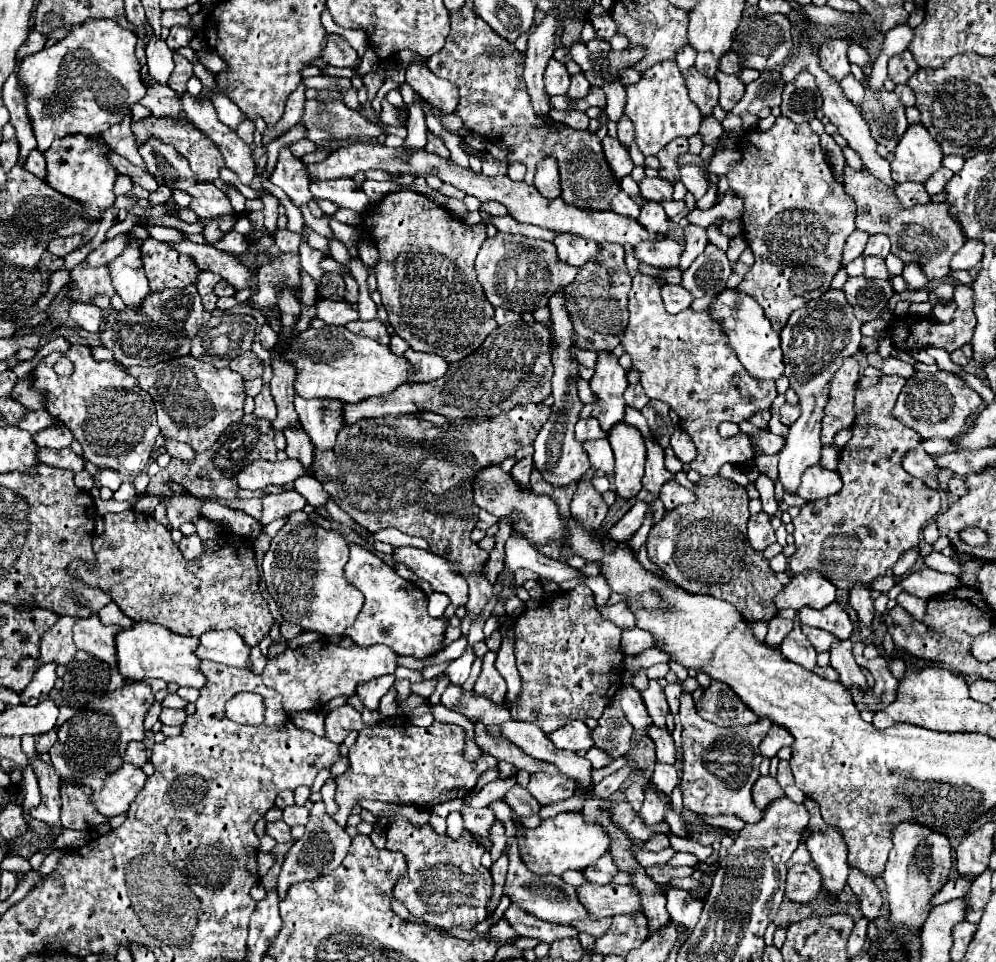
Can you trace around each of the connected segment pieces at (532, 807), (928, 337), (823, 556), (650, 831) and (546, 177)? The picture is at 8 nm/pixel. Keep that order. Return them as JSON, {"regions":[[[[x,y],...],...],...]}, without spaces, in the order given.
{"regions":[[[[515,783],[503,797],[503,801],[507,805],[511,805],[511,809],[517,815],[533,815],[539,811],[539,803],[531,797],[531,793],[527,793],[527,789],[523,789],[519,783]]],[[[957,285],[955,303],[957,303],[955,319],[949,325],[945,325],[945,323],[933,323],[929,319],[919,319],[919,317],[905,317],[905,319],[893,317],[893,321],[887,327],[893,347],[903,349],[903,351],[925,349],[925,347],[943,347],[947,351],[955,351],[955,349],[963,347],[965,343],[969,343],[971,337],[973,337],[973,329],[977,325],[977,319],[975,319],[975,313],[973,313],[973,291],[971,291],[971,287]]],[[[887,375],[879,385],[857,391],[853,437],[839,459],[843,489],[833,497],[803,505],[799,517],[793,519],[797,551],[789,559],[791,575],[815,569],[841,591],[851,591],[855,581],[871,585],[875,577],[885,575],[897,563],[901,553],[919,545],[923,527],[937,515],[939,491],[929,489],[901,467],[907,449],[921,445],[921,437],[891,415],[903,385],[903,377]]],[[[615,803],[611,811],[613,811],[613,821],[615,821],[631,839],[639,839],[641,843],[645,843],[647,839],[651,839],[651,837],[657,835],[657,833],[663,833],[663,835],[671,833],[667,821],[663,821],[663,823],[659,823],[659,825],[655,825],[655,827],[643,825],[643,819],[639,817],[639,813],[635,813],[635,811],[631,809],[631,805],[627,805],[627,803]]],[[[545,157],[537,163],[535,171],[535,187],[547,199],[557,199],[561,195],[561,181],[559,181],[559,165],[555,157]]]]}

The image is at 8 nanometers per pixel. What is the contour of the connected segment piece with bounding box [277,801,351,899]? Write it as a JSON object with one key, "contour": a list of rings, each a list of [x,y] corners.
{"contour":[[[317,801],[309,811],[309,823],[305,825],[305,835],[299,841],[295,841],[293,847],[285,853],[285,861],[283,861],[283,869],[281,869],[279,885],[277,885],[279,897],[283,899],[287,895],[287,889],[293,883],[331,873],[345,859],[349,845],[351,845],[351,837],[347,835],[347,831],[341,829],[337,823],[333,823],[325,811],[325,803]]]}

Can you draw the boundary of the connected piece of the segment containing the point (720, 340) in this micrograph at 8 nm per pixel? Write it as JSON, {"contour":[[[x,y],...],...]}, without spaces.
{"contour":[[[637,273],[633,277],[633,287],[629,291],[629,323],[621,337],[621,347],[625,353],[631,355],[633,369],[639,371],[641,385],[643,385],[645,393],[651,399],[659,399],[659,401],[667,403],[679,415],[681,431],[685,431],[689,435],[689,439],[693,441],[693,445],[697,449],[697,457],[689,463],[689,467],[693,471],[697,471],[701,475],[717,475],[725,463],[745,465],[753,459],[751,443],[749,443],[747,435],[735,435],[735,437],[723,439],[717,433],[717,427],[723,421],[745,421],[751,415],[755,415],[757,411],[771,409],[771,405],[777,397],[775,381],[759,381],[759,379],[751,377],[747,373],[747,369],[743,369],[743,365],[737,361],[735,353],[729,349],[727,339],[723,337],[723,331],[721,331],[721,325],[715,323],[707,311],[695,313],[691,309],[685,309],[679,315],[669,315],[663,307],[661,285],[657,285],[657,279]]]}

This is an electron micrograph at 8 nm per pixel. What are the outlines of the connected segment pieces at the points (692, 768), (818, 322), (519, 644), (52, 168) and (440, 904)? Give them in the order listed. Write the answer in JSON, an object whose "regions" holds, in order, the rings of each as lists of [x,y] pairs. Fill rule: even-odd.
{"regions":[[[[689,693],[681,695],[679,717],[683,723],[683,805],[693,813],[703,815],[735,815],[745,823],[755,823],[763,817],[763,811],[751,799],[751,787],[759,779],[759,743],[771,729],[771,721],[759,719],[755,725],[731,729],[717,727],[703,721],[695,709],[693,697]]],[[[827,291],[823,297],[803,305],[797,309],[787,325],[783,327],[781,335],[781,349],[783,349],[783,363],[785,375],[791,381],[791,387],[799,395],[801,417],[789,427],[787,443],[779,453],[779,481],[785,493],[795,495],[799,489],[801,475],[811,465],[819,463],[821,457],[821,419],[823,407],[827,405],[827,389],[833,373],[841,367],[845,357],[853,357],[861,349],[861,323],[855,319],[851,305],[847,303],[843,291]]],[[[579,585],[573,591],[557,593],[553,599],[545,599],[537,609],[525,609],[515,619],[515,657],[521,675],[521,693],[511,703],[509,711],[515,721],[527,721],[541,727],[543,733],[551,733],[563,727],[571,719],[583,721],[589,729],[597,727],[597,719],[603,709],[613,701],[621,689],[623,673],[623,649],[619,645],[621,629],[601,619],[595,599],[589,587]]],[[[67,135],[59,141],[53,141],[51,147],[43,153],[47,161],[47,175],[43,177],[47,185],[51,185],[55,191],[63,193],[65,197],[75,199],[83,207],[83,219],[87,223],[95,223],[103,219],[103,213],[113,205],[113,183],[117,179],[115,169],[109,167],[107,157],[103,153],[103,147],[97,143],[91,143],[85,135]]],[[[395,817],[387,827],[387,849],[403,853],[407,861],[407,877],[401,877],[393,889],[393,895],[409,909],[413,917],[433,923],[441,929],[461,927],[473,929],[487,919],[487,901],[493,891],[493,879],[479,859],[485,853],[483,845],[469,833],[459,839],[437,835],[427,823],[413,827],[405,817]]]]}

